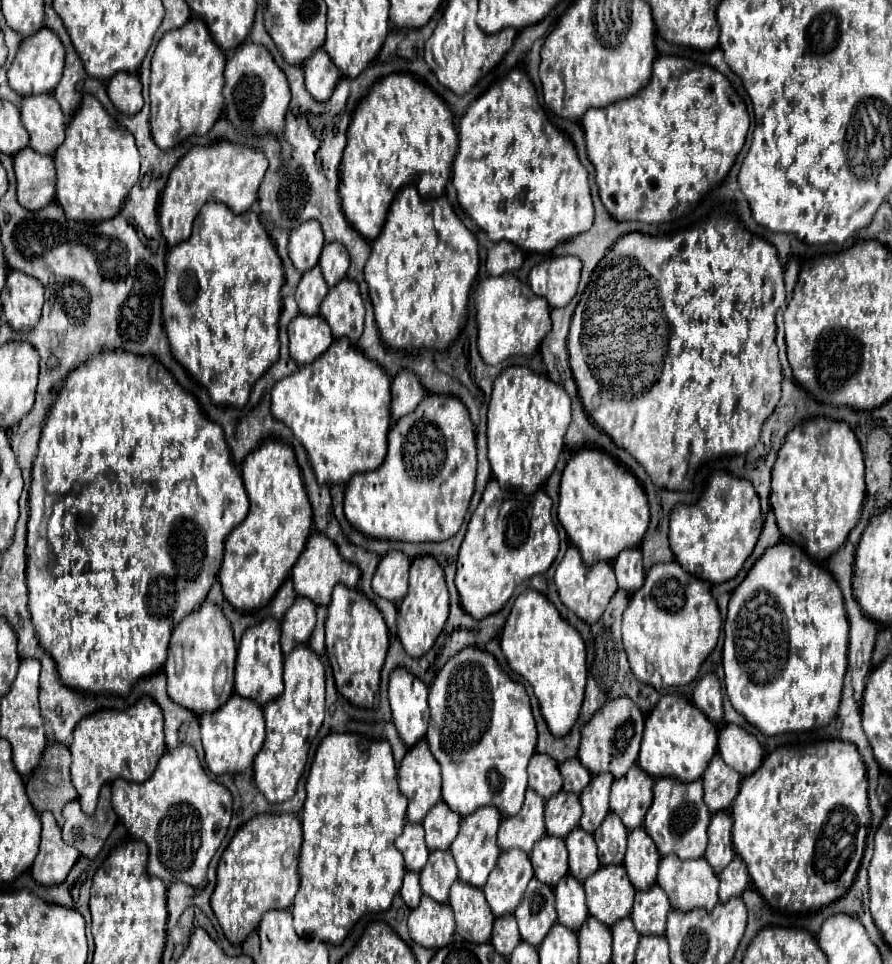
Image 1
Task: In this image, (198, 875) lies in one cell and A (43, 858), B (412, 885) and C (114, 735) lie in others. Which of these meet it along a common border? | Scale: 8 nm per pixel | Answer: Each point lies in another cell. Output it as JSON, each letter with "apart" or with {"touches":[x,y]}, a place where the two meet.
{"A":"apart","B":"apart","C":{"touches":[145,779]}}

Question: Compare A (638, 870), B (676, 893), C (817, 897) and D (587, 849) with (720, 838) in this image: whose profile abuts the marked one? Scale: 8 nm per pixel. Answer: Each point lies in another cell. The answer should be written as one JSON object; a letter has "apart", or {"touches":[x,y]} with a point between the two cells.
{"A":"apart","B":{"touches":[710,866]},"C":{"touches":[731,831]},"D":"apart"}

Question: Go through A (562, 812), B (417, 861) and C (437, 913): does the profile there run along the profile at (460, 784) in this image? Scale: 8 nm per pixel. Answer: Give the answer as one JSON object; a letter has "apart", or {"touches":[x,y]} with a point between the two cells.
{"A":"apart","B":"apart","C":"apart"}

